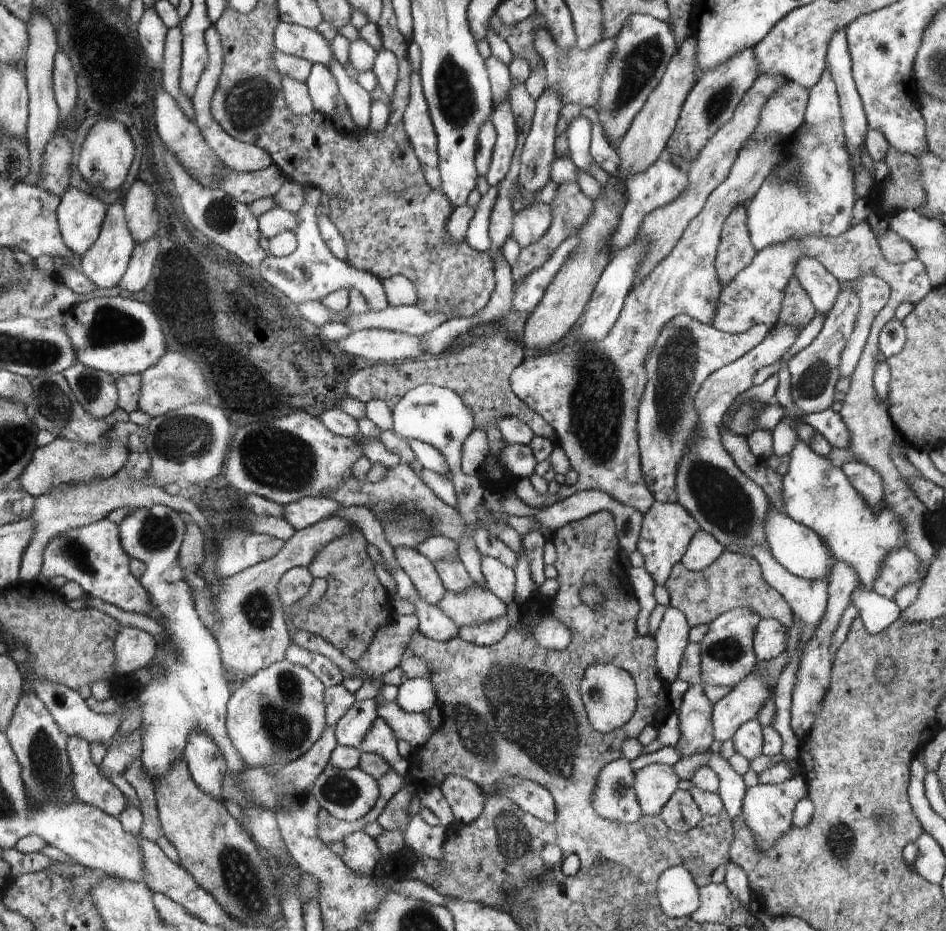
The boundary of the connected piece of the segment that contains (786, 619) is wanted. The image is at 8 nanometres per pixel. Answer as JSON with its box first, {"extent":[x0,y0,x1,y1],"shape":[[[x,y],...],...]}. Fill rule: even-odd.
{"extent":[664,550,792,631],"shape":[[[724,550],[714,562],[704,570],[686,570],[681,562],[674,564],[670,576],[664,584],[670,594],[670,605],[686,616],[689,627],[709,625],[718,616],[736,608],[750,608],[762,619],[778,620],[786,631],[792,628],[792,608],[784,596],[772,588],[762,576],[760,564],[748,554]]]}

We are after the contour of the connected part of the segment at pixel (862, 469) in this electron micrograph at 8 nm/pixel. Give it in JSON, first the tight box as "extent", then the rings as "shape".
{"extent":[841,461,884,510],"shape":[[[858,461],[842,464],[841,469],[850,480],[850,484],[854,486],[854,490],[862,494],[867,506],[876,510],[884,496],[882,476],[874,472],[870,466]]]}

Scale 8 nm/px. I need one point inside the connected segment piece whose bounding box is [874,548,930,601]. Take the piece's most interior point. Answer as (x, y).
(902, 566)

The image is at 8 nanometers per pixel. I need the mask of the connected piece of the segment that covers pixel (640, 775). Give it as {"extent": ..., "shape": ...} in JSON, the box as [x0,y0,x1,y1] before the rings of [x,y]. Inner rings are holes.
{"extent":[634,764,682,816],"shape":[[[650,764],[638,769],[634,776],[634,792],[638,804],[644,815],[648,816],[659,815],[682,782],[673,766],[666,764]]]}

